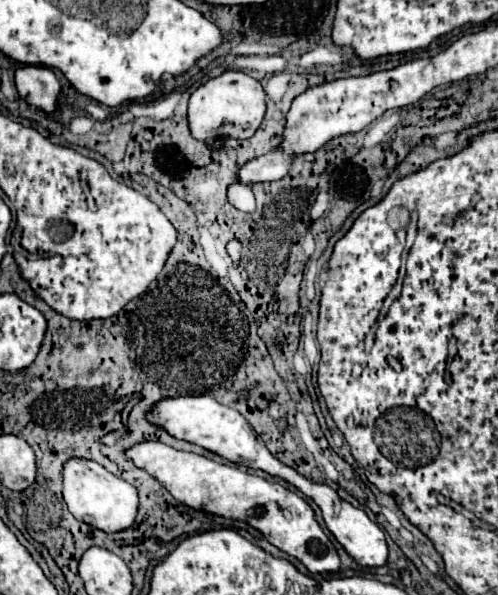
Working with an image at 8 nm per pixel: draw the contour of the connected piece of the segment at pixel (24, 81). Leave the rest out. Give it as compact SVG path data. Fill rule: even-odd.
M24 67L16 71L16 87L22 99L32 103L34 107L56 113L60 81L46 67Z

